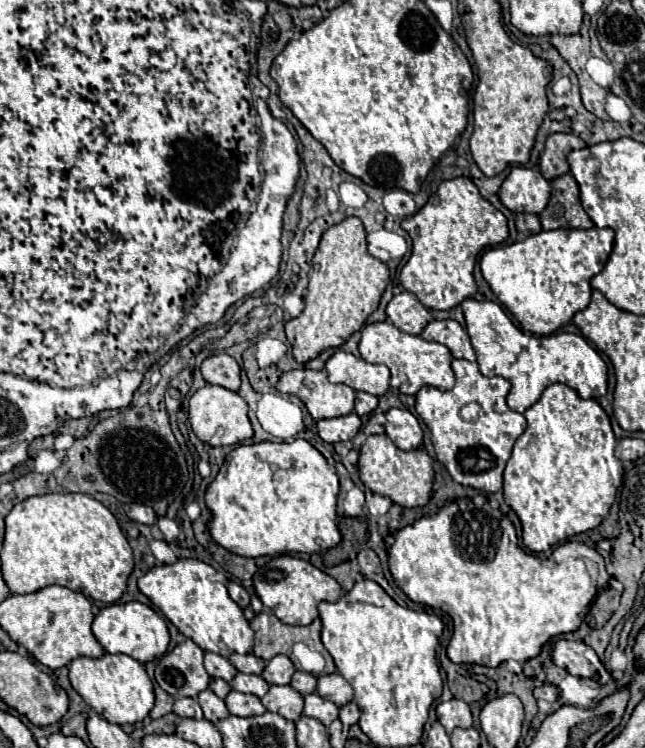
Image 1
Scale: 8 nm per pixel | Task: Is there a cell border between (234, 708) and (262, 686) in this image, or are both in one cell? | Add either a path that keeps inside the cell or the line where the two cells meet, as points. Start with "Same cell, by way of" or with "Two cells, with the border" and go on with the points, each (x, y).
Two cells, with the border (232, 691), (254, 694), (255, 696), (258, 696), (261, 699)

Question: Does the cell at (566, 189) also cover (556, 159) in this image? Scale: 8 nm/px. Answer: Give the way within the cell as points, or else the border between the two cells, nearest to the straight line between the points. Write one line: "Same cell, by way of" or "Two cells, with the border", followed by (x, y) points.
Two cells, with the border (550, 181), (557, 178), (557, 176), (562, 176), (563, 174), (570, 173)

